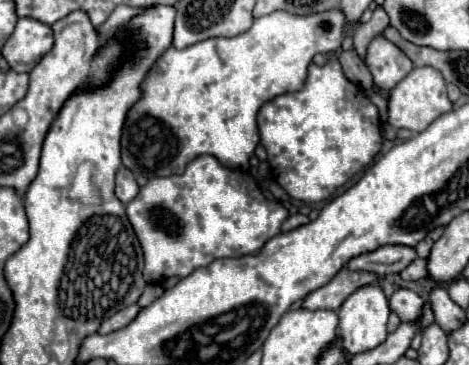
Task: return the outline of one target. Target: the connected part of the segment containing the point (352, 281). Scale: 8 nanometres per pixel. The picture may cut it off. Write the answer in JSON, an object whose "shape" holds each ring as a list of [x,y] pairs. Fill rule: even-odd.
{"shape":[[[347,266],[335,274],[335,278],[325,284],[323,288],[311,292],[303,300],[303,308],[309,310],[339,310],[339,306],[347,300],[349,294],[353,294],[361,286],[377,284],[381,278],[371,272],[347,272]]]}

